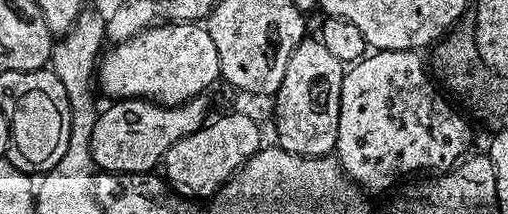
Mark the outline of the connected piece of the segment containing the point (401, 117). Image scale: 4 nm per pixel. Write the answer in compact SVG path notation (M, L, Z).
M375 50L359 59L343 74L336 158L346 178L351 179L363 192L386 191L413 171L445 172L471 150L471 124L467 116L439 90L428 74L423 56L422 59L420 56L418 51Z

